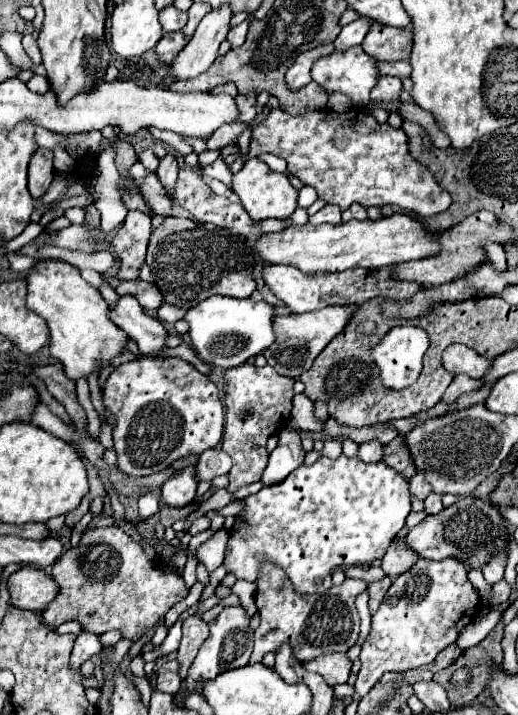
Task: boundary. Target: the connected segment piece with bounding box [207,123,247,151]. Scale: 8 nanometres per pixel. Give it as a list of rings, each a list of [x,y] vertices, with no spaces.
[[[235,123],[235,125],[225,125],[223,129],[215,131],[213,137],[207,140],[207,149],[211,151],[219,151],[225,145],[231,145],[237,141],[237,137],[245,131],[245,123]]]

